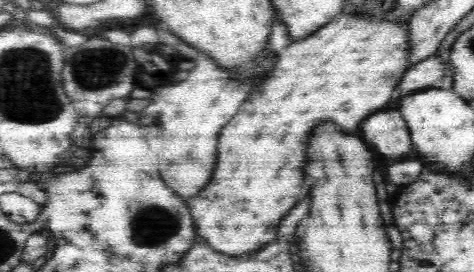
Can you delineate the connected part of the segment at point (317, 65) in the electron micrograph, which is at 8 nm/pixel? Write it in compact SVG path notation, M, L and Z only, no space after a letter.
M340 16L336 22L320 28L320 32L313 32L283 48L268 78L247 97L240 106L240 112L220 132L216 162L218 168L214 170L210 184L194 200L190 198L190 210L196 220L198 234L206 238L214 250L230 256L240 256L252 250L260 250L264 244L276 238L280 224L278 220L282 220L282 216L288 214L288 210L298 202L296 198L304 184L302 172L306 166L306 140L310 140L312 130L318 124L331 122L337 124L342 132L361 133L360 124L363 120L378 110L384 110L394 97L396 85L408 70L408 28L409 23L400 23L398 19L392 22L380 18L376 22L368 22L368 18L362 16Z

